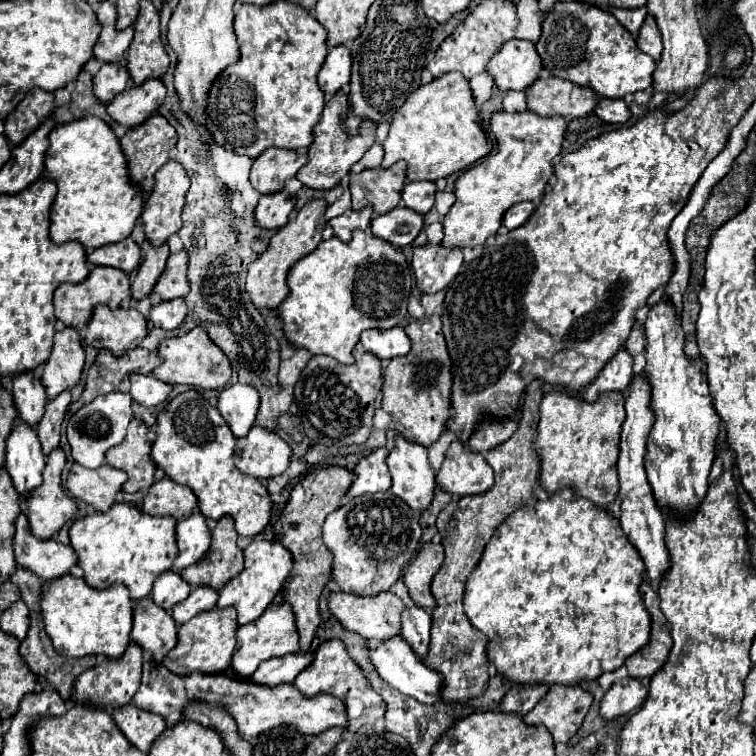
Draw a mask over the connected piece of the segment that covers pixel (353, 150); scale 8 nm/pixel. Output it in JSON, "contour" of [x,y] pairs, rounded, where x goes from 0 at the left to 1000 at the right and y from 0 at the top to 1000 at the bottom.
{"contour":[[[452,119],[444,122],[431,135],[429,148],[426,148],[426,159],[415,167],[415,185],[413,185],[413,193],[407,198],[410,214],[405,220],[399,220],[397,228],[392,230],[392,235],[402,246],[415,249],[415,251],[437,251],[437,249],[442,249],[444,243],[450,243],[452,233],[460,230],[463,220],[471,217],[479,209],[479,204],[492,193],[497,167],[492,167],[492,161],[487,161],[487,167],[481,167],[474,180],[463,180],[460,172],[458,172],[458,164],[455,164],[455,156],[460,153],[460,146],[463,146],[460,124],[452,122]]]}

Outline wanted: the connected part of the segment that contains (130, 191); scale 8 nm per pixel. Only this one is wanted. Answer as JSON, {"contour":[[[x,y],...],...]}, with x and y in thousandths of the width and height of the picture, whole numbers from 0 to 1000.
{"contour":[[[111,153],[74,167],[63,185],[66,193],[61,198],[56,233],[74,241],[77,249],[66,275],[69,320],[106,320],[111,328],[127,328],[116,336],[116,347],[122,352],[146,352],[172,362],[185,349],[185,328],[169,312],[188,280],[190,265],[188,254],[172,241],[169,217],[156,183],[138,159]]]}

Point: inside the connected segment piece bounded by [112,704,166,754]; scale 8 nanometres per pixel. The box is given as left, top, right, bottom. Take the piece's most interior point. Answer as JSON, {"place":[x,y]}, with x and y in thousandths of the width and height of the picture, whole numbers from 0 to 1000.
{"place":[187,962]}

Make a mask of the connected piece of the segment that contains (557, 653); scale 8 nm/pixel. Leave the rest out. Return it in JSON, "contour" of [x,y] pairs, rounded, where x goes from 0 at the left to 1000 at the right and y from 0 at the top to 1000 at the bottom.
{"contour":[[[749,646],[738,648],[735,653],[725,656],[725,661],[709,661],[706,667],[696,667],[693,672],[683,675],[669,685],[653,704],[651,714],[646,717],[635,746],[619,762],[616,786],[614,786],[614,810],[624,828],[630,828],[638,839],[646,841],[646,873],[656,881],[661,892],[683,905],[767,905],[770,899],[788,899],[799,889],[810,889],[825,878],[831,868],[844,862],[849,854],[857,852],[860,844],[860,812],[852,804],[849,788],[844,783],[852,759],[852,743],[844,730],[833,722],[828,706],[820,698],[820,690],[810,685],[802,675],[783,667],[780,661],[762,653],[762,648]]]}

